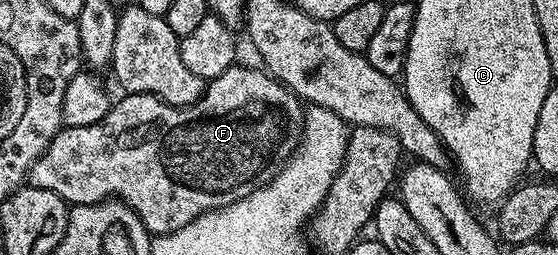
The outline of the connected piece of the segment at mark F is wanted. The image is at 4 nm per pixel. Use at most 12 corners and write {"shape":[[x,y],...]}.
{"shape":[[227,68],[198,102],[121,95],[27,183],[115,198],[153,237],[271,183],[306,108]]}

